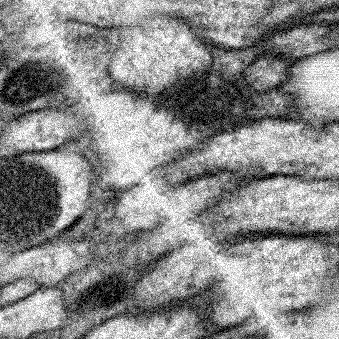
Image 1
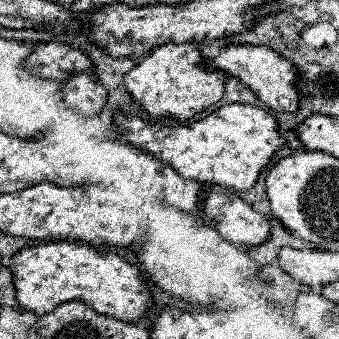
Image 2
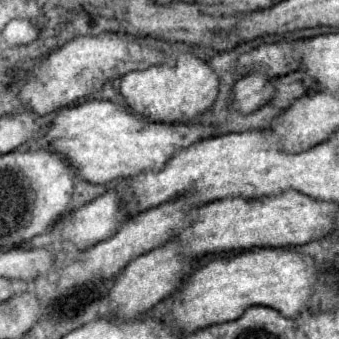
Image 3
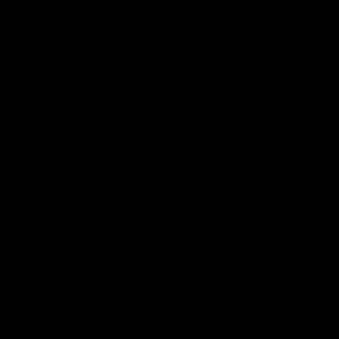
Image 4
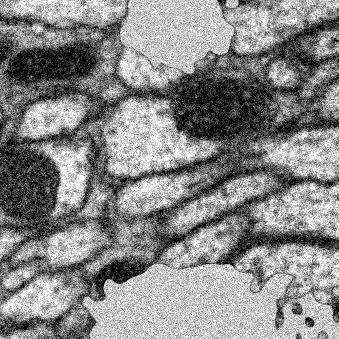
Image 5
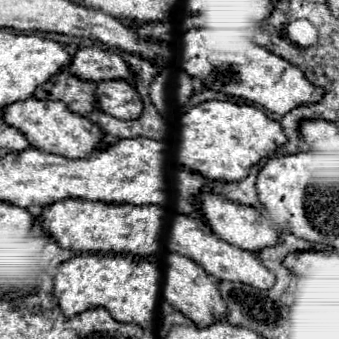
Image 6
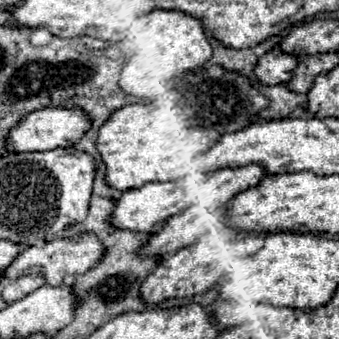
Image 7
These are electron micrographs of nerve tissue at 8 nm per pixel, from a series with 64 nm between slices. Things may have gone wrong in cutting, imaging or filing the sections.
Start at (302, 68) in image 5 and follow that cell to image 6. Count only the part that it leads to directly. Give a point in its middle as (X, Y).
(116, 98)

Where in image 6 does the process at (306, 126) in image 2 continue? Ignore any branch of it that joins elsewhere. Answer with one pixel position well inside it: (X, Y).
(335, 140)

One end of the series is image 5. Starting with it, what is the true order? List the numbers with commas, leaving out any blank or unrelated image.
5, 7, 1, 2, 3, 6

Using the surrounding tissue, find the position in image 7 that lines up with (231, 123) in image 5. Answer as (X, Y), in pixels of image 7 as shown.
(226, 114)

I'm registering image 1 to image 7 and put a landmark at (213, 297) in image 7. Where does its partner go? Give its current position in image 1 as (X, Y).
(214, 296)

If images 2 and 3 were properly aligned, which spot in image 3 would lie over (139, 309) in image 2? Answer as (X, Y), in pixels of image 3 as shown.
(195, 314)

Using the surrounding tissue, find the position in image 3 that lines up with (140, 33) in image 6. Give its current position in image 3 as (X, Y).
(218, 31)

